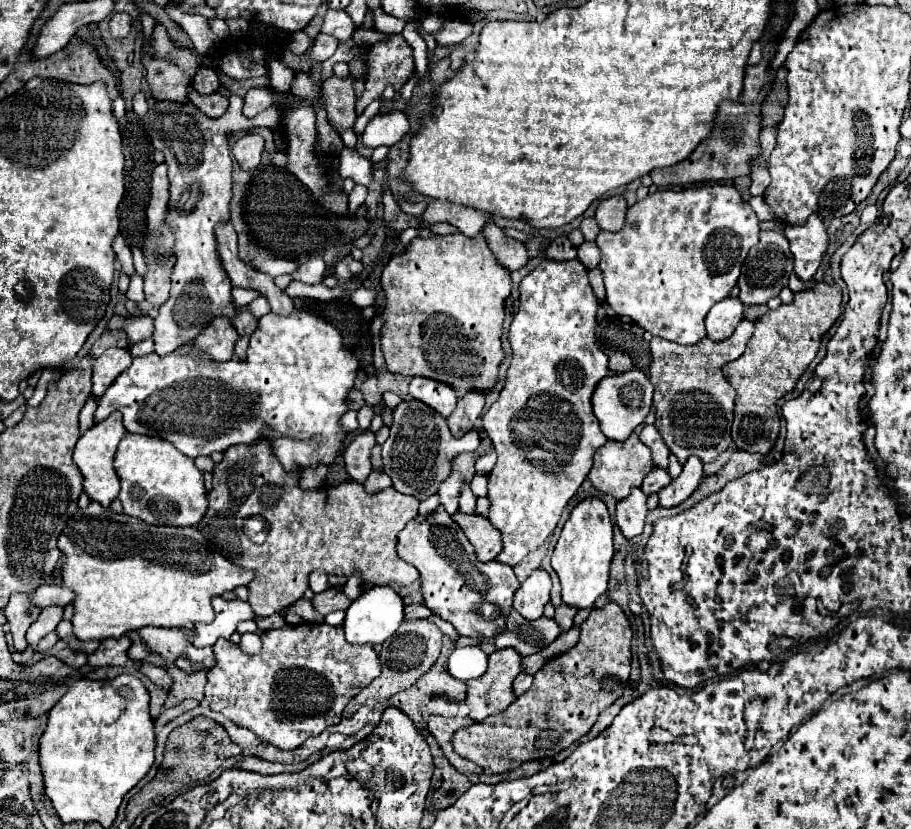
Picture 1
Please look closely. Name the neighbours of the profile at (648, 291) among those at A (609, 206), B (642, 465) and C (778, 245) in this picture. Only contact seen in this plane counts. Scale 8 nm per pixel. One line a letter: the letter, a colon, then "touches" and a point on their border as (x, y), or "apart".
A: touches (621, 228)
B: apart
C: touches (745, 257)

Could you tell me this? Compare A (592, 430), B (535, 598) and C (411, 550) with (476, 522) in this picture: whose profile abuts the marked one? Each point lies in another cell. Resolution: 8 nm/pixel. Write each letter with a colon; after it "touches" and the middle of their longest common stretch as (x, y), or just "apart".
A: touches (500, 536)
B: apart
C: touches (469, 541)

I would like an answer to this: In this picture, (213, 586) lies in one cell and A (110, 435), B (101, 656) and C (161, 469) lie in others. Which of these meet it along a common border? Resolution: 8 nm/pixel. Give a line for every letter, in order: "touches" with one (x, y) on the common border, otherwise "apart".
A: touches (100, 503)
B: touches (113, 637)
C: touches (158, 524)

